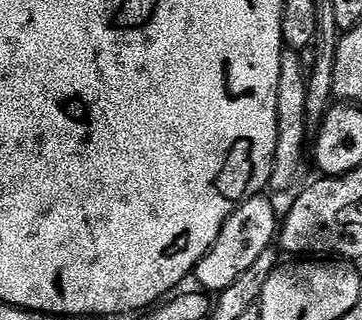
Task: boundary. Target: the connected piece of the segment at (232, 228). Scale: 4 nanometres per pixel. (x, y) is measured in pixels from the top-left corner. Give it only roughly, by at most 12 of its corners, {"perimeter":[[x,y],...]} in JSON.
{"perimeter":[[254,194],[195,265],[204,291],[229,288],[273,246],[280,215]]}

